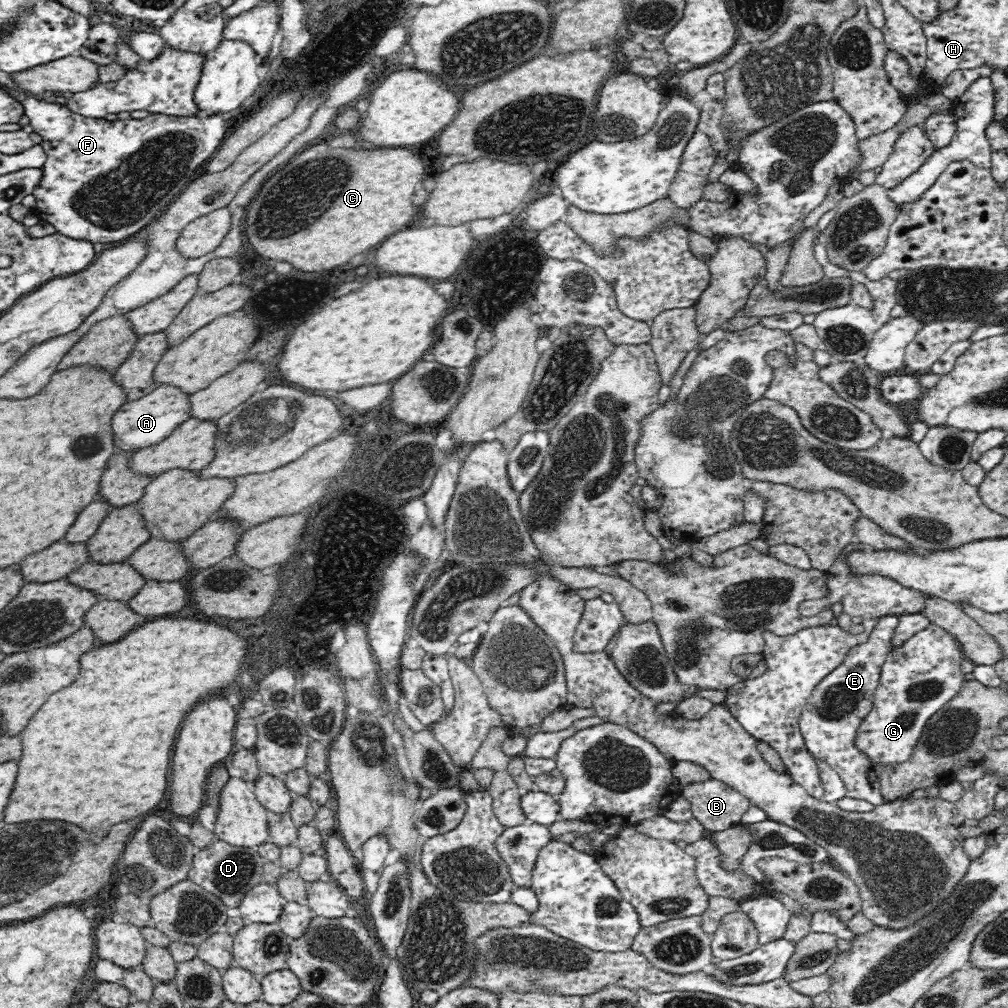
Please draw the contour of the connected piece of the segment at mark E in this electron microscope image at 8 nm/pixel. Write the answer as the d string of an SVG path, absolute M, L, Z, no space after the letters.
M890 615L875 620L868 640L851 648L840 666L812 690L799 722L806 748L815 759L823 760L840 775L846 787L846 797L865 800L874 806L884 802L880 777L875 772L872 759L863 754L855 745L855 740L864 718L872 711L881 668L892 649L890 640L898 624L898 617Z

